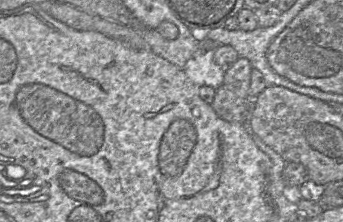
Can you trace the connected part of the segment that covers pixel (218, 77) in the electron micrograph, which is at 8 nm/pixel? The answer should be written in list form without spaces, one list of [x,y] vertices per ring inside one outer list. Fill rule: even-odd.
[[[199,43],[199,49],[184,66],[187,77],[198,87],[217,89],[223,85],[225,72],[215,63],[213,53],[214,49],[202,49]]]

